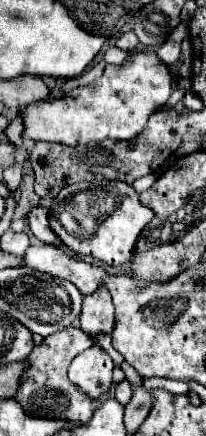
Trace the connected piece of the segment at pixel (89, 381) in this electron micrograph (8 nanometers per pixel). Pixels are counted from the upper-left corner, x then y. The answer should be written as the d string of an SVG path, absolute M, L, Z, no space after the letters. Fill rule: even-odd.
M92 346L82 352L82 356L72 360L72 366L68 370L68 378L84 392L88 392L92 398L100 398L104 392L108 392L112 384L112 370L114 362L108 354L100 350L100 346Z

